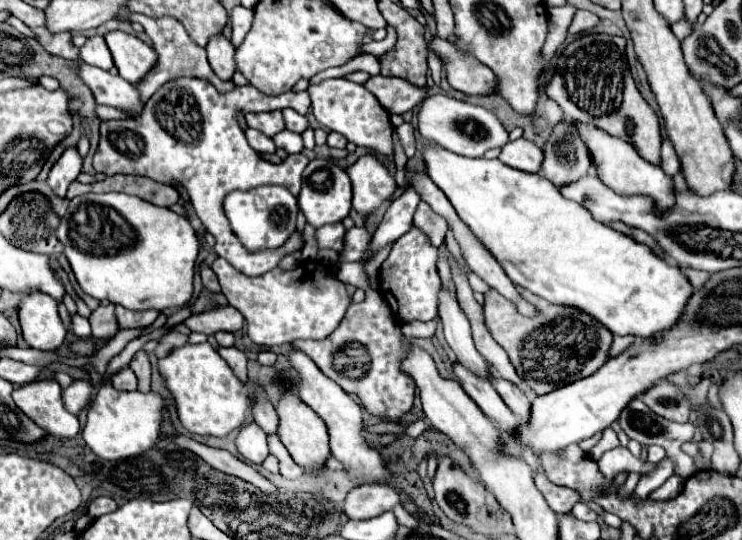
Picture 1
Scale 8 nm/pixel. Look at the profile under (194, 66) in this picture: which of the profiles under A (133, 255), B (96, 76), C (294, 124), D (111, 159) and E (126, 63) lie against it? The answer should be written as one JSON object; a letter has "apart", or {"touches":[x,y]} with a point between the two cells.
{"A":"apart","B":{"touches":[139,93]},"C":"apart","D":{"touches":[182,77]},"E":{"touches":[153,67]}}

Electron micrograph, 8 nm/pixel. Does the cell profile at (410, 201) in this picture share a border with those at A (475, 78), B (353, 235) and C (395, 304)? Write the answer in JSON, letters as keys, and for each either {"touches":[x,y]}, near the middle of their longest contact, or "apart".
{"A":"apart","B":{"touches":[371,244]},"C":{"touches":[404,233]}}

